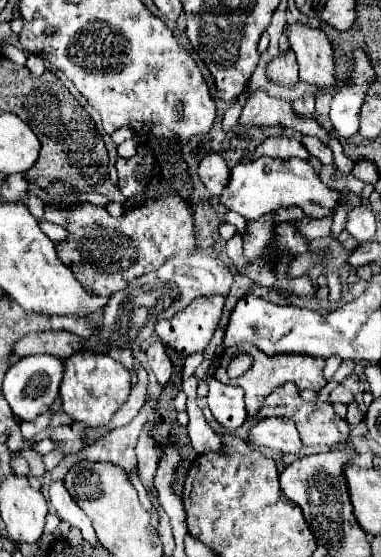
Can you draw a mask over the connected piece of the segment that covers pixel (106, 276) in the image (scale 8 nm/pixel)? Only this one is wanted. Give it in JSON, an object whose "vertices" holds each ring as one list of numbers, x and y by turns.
{"vertices":[[179,195,149,199,141,207,123,211,121,217,113,217,105,207,91,203,77,203,65,211,69,213,65,227,69,235,57,243,57,255,95,295,107,297,123,289,131,279,159,269,177,251,195,251,193,213]]}

